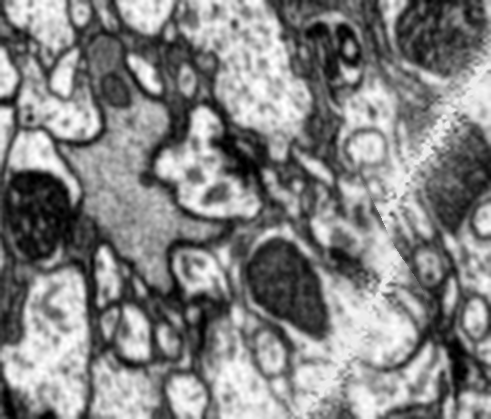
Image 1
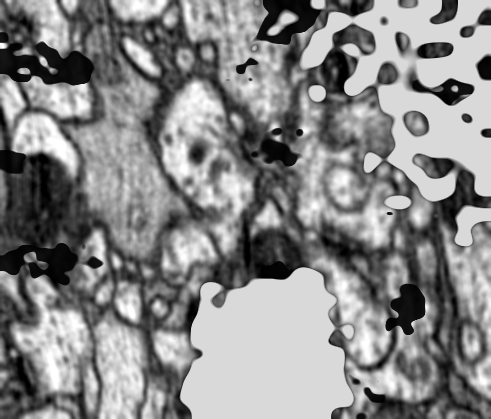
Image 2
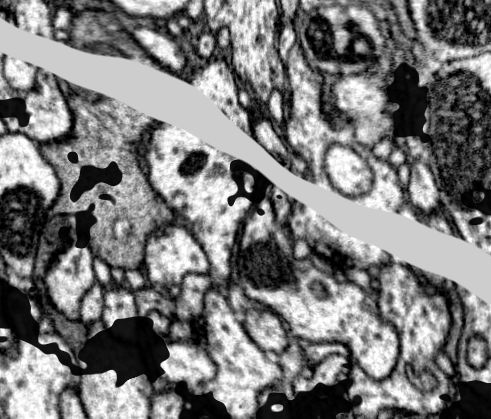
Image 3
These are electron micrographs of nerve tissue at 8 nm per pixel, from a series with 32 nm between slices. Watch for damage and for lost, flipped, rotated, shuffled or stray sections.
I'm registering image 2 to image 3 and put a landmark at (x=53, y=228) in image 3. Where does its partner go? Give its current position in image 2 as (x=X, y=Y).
(x=69, y=211)

